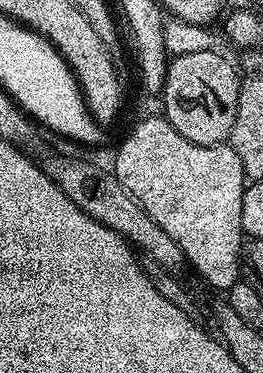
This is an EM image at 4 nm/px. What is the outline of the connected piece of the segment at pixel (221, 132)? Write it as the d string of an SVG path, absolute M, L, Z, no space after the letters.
M215 49L171 57L161 94L162 116L189 143L222 145L230 138L233 119L237 119L240 84L241 73L231 66L229 58L222 57Z

